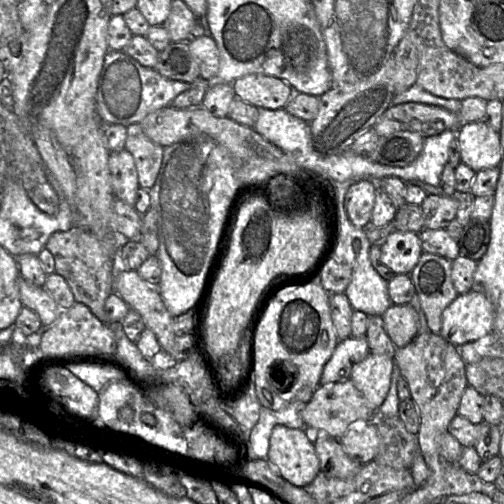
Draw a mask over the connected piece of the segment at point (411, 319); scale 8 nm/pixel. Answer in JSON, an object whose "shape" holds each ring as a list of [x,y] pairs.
{"shape":[[[409,303],[391,304],[381,318],[396,348],[408,345],[418,335],[419,315]]]}

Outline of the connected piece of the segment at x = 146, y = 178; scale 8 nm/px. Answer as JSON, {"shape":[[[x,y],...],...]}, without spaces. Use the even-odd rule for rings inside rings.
{"shape":[[[133,124],[127,127],[125,149],[133,156],[139,186],[150,190],[160,170],[164,148],[150,140],[140,124]]]}

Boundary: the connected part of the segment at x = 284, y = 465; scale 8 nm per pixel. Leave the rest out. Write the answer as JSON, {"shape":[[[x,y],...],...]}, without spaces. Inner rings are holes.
{"shape":[[[275,426],[270,437],[268,461],[285,481],[300,488],[307,487],[320,472],[314,443],[302,429]]]}

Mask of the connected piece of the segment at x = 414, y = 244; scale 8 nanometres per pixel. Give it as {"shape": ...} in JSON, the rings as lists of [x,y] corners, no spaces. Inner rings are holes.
{"shape":[[[394,231],[380,246],[381,260],[395,274],[410,275],[421,254],[420,234],[409,231]]]}

